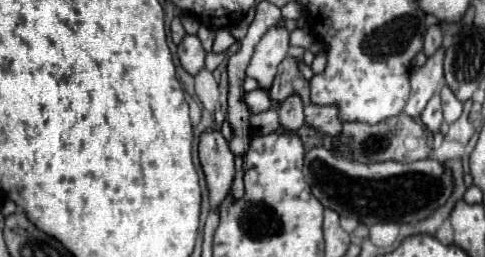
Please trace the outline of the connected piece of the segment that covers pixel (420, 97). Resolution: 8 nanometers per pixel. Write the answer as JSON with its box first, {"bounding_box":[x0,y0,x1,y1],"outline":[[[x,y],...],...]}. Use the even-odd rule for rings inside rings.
{"bounding_box":[405,49,443,119],"outline":[[[439,49],[423,67],[411,71],[411,97],[405,105],[405,115],[417,119],[427,101],[443,87],[443,83],[443,49]]]}

